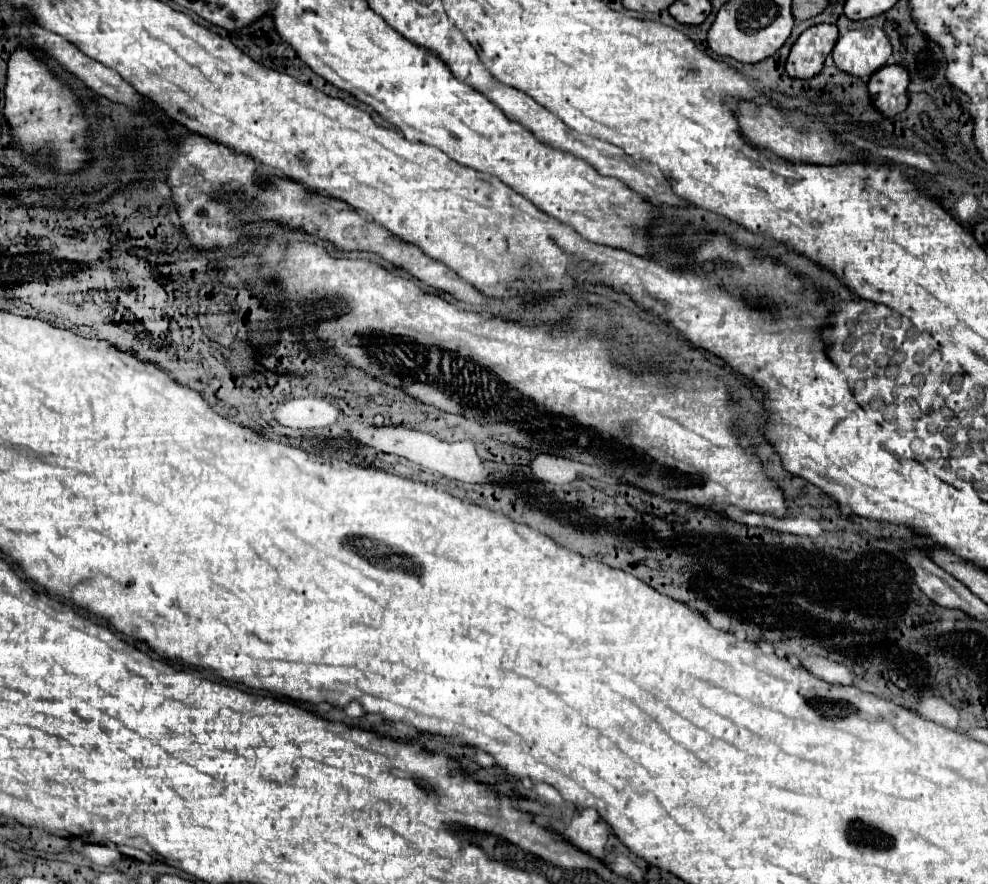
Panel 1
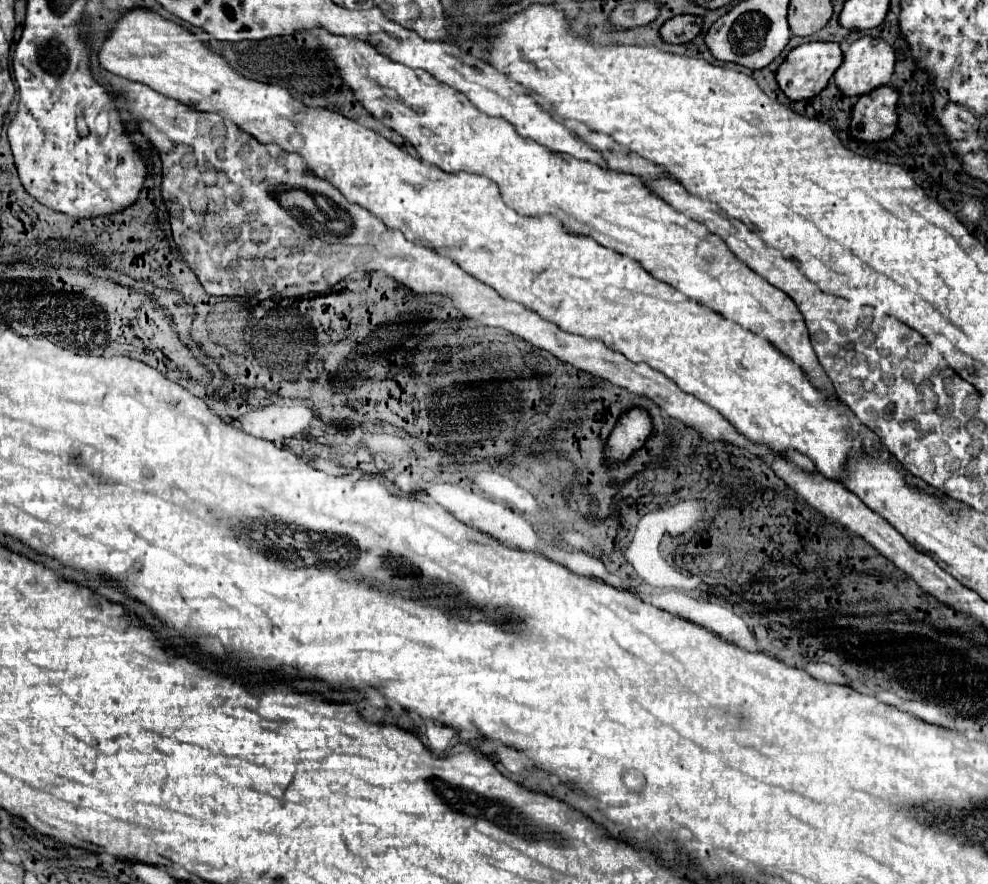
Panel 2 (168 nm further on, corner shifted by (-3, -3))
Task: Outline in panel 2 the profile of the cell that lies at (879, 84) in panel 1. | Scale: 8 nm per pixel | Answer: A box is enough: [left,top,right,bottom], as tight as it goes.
[851,85,899,141]

